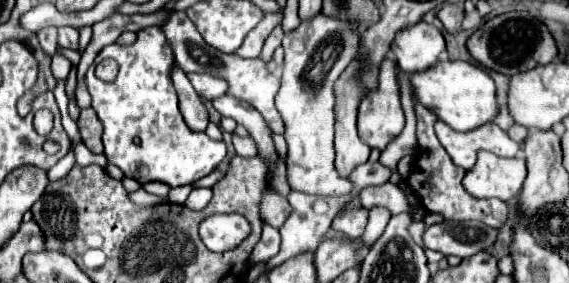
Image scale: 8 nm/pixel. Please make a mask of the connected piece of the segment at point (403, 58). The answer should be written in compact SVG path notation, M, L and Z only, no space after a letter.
M424 20L412 24L412 28L402 28L392 42L396 62L408 74L434 66L444 50L442 32Z

